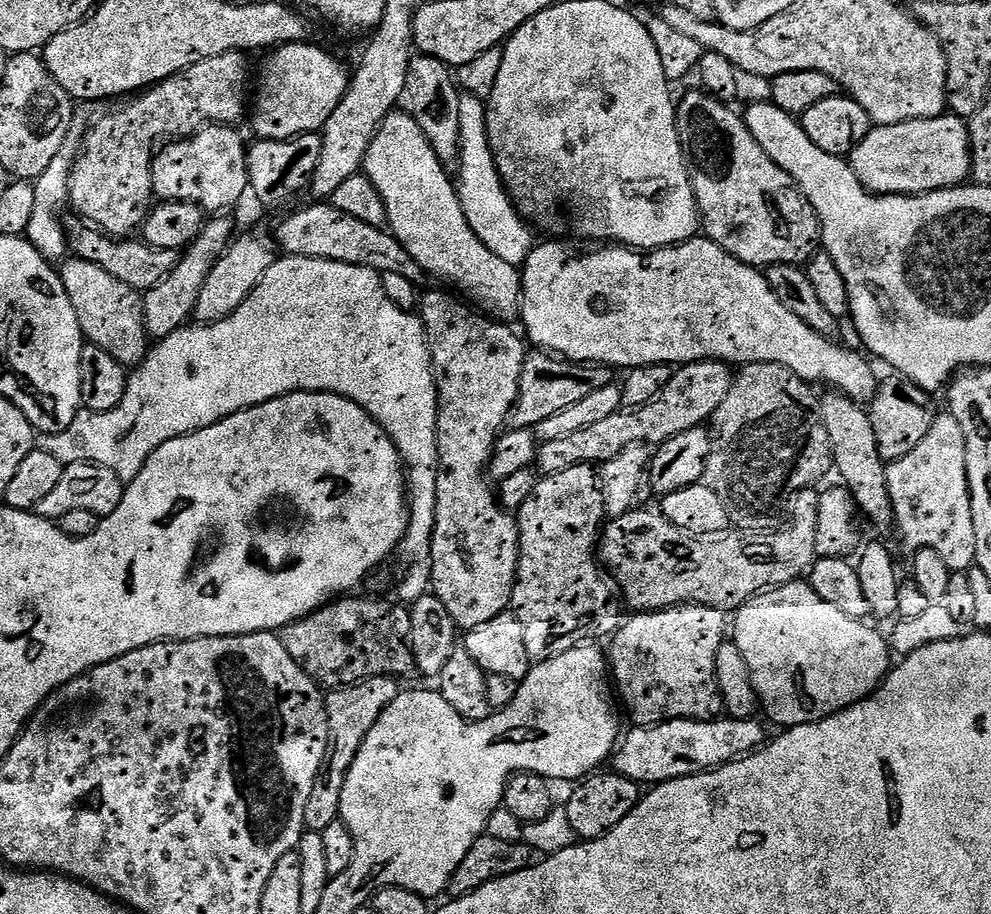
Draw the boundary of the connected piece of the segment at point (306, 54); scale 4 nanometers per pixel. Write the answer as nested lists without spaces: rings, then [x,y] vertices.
[[[301,42],[298,44],[284,44],[282,47],[275,49],[271,53],[272,56],[264,64],[264,69],[260,72],[260,93],[255,93],[254,108],[256,104],[256,113],[252,116],[252,128],[257,133],[255,134],[261,140],[290,140],[293,136],[303,136],[305,132],[319,133],[323,129],[325,122],[330,118],[330,114],[334,114],[334,106],[338,106],[338,102],[342,102],[342,98],[348,89],[350,79],[349,69],[344,69],[344,64],[336,56],[331,56],[324,48],[319,48],[313,42]]]

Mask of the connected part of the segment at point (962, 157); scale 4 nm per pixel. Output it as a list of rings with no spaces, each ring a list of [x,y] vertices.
[[[945,114],[925,120],[907,120],[897,124],[873,126],[870,134],[858,142],[850,157],[858,182],[868,192],[878,196],[921,196],[943,188],[959,188],[972,174],[972,147],[968,125],[959,116]]]

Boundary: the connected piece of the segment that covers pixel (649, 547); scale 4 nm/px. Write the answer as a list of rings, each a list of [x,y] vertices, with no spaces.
[[[815,487],[803,488],[801,492],[797,492],[794,497],[794,505],[796,504],[796,517],[793,518],[792,524],[788,524],[785,528],[780,528],[777,532],[773,530],[761,530],[759,532],[742,532],[739,530],[729,530],[719,536],[694,536],[692,533],[682,530],[678,526],[674,526],[674,522],[670,522],[664,513],[659,510],[650,511],[647,507],[636,506],[632,511],[622,514],[621,516],[611,517],[603,525],[602,531],[598,537],[598,559],[605,569],[610,573],[616,582],[616,587],[622,597],[623,603],[632,607],[633,613],[641,612],[660,612],[663,608],[675,608],[678,604],[701,604],[702,606],[710,606],[716,608],[719,612],[725,614],[735,613],[736,609],[742,607],[747,600],[754,596],[760,595],[765,590],[773,588],[781,588],[783,584],[794,584],[801,579],[800,576],[809,571],[812,565],[816,563],[818,557],[815,552],[815,542],[818,533],[818,506],[820,492]]]

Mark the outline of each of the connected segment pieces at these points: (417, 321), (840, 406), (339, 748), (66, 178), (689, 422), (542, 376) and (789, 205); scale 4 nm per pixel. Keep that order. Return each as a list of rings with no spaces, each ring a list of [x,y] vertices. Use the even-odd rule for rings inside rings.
[[[281,255],[272,263],[270,270],[266,270],[266,274],[262,274],[262,282],[258,282],[258,286],[254,286],[254,290],[248,295],[246,302],[242,302],[242,306],[238,306],[238,310],[234,310],[229,316],[219,320],[217,324],[196,322],[191,326],[174,330],[174,334],[170,334],[165,340],[159,341],[149,351],[148,357],[129,375],[126,394],[114,411],[81,411],[80,415],[74,418],[74,422],[67,430],[47,437],[46,450],[50,454],[54,454],[54,458],[58,458],[65,465],[77,464],[88,460],[92,464],[101,464],[110,470],[114,470],[114,474],[118,474],[120,480],[130,482],[142,470],[142,466],[146,466],[150,454],[154,454],[154,450],[158,450],[158,446],[162,446],[168,440],[185,436],[191,432],[197,432],[206,426],[214,426],[218,422],[222,422],[222,418],[233,416],[242,410],[253,408],[259,404],[265,404],[279,396],[288,396],[292,392],[329,392],[330,394],[338,394],[342,398],[352,400],[358,406],[362,406],[362,410],[366,410],[366,414],[370,414],[370,418],[374,418],[374,422],[378,422],[378,426],[382,426],[382,430],[386,430],[386,434],[392,439],[394,446],[398,450],[400,459],[404,462],[408,486],[408,525],[406,526],[406,534],[402,538],[398,549],[398,557],[400,556],[404,562],[404,573],[401,574],[400,585],[396,588],[397,594],[401,597],[397,597],[405,605],[410,606],[414,602],[418,602],[418,598],[429,595],[432,587],[432,535],[436,525],[436,495],[438,494],[436,375],[432,373],[432,352],[428,349],[428,334],[423,320],[420,319],[416,312],[402,310],[398,306],[394,306],[394,302],[390,302],[390,298],[386,298],[386,290],[384,289],[381,273],[375,272],[373,268],[359,268],[346,262],[334,262],[333,260],[323,260],[322,258]]]
[[[828,390],[825,393],[820,396],[820,413],[822,426],[826,426],[826,435],[830,438],[835,475],[841,476],[843,486],[853,496],[853,502],[863,519],[865,516],[876,524],[891,525],[894,517],[888,485],[888,464],[882,454],[878,454],[878,441],[867,407],[861,401],[843,396],[841,392]]]
[[[375,676],[357,684],[345,684],[343,688],[333,688],[324,696],[324,709],[328,719],[328,739],[330,751],[323,772],[314,782],[314,790],[310,790],[310,802],[306,802],[305,829],[310,832],[321,832],[330,826],[330,822],[340,819],[342,806],[342,786],[346,786],[346,778],[354,758],[358,758],[360,747],[364,745],[366,734],[378,722],[382,710],[394,702],[394,698],[402,690],[401,685],[393,677]]]
[[[80,102],[75,105],[70,122],[70,130],[66,134],[66,142],[62,142],[62,150],[52,159],[50,166],[42,170],[42,174],[36,177],[34,183],[34,211],[30,217],[30,226],[26,233],[26,239],[42,254],[49,262],[60,262],[69,255],[68,236],[64,233],[64,222],[61,213],[56,213],[56,208],[69,203],[68,191],[70,190],[70,178],[76,165],[76,159],[84,151],[84,137],[87,136],[89,128],[94,123],[94,115],[87,103]]]
[[[695,360],[692,364],[679,365],[670,382],[666,382],[666,390],[650,402],[610,414],[610,418],[603,422],[597,422],[586,430],[577,430],[567,438],[540,444],[536,449],[535,471],[540,476],[549,476],[579,464],[603,466],[610,462],[610,458],[618,458],[622,450],[635,444],[659,446],[674,438],[674,434],[707,425],[730,392],[733,379],[733,369],[722,360]]]
[[[543,350],[529,351],[524,357],[518,398],[508,417],[507,427],[535,429],[537,424],[546,422],[546,418],[551,418],[557,410],[582,402],[582,398],[588,397],[594,390],[602,390],[602,386],[613,383],[613,380],[613,373],[607,367],[578,364],[575,360],[565,360]]]
[[[703,90],[695,91],[686,93],[682,98],[679,97],[676,106],[676,129],[678,130],[680,144],[684,147],[684,155],[687,157],[688,177],[696,195],[696,210],[699,223],[702,225],[703,235],[707,239],[713,240],[719,248],[726,250],[732,256],[737,256],[743,264],[748,264],[752,268],[767,270],[772,264],[807,265],[808,259],[818,251],[822,244],[820,239],[820,219],[814,210],[814,206],[810,206],[810,202],[800,192],[800,188],[794,182],[794,178],[790,178],[790,174],[786,174],[786,170],[782,170],[782,166],[778,166],[778,162],[774,162],[770,158],[770,154],[766,154],[766,150],[762,150],[762,146],[758,146],[754,134],[750,134],[748,124],[744,121],[743,115],[739,111],[735,112],[735,107],[716,100]]]

